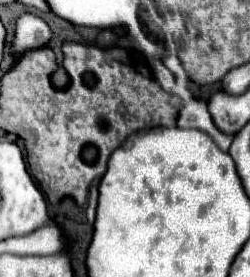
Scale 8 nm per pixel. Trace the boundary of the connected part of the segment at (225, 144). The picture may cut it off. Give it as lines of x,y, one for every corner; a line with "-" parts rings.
186,99
184,101
184,105
182,105
180,113
178,113
178,127
200,129
200,131
208,133
222,151
228,151
230,143
234,139
234,135
226,135
214,125
214,121
212,121
212,117
208,113
208,105
202,99

